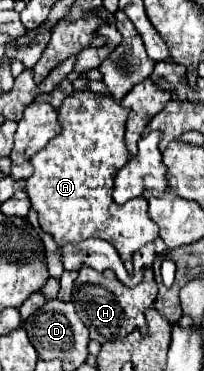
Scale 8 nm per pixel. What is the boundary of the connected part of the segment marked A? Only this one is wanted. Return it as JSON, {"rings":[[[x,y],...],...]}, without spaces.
{"rings":[[[74,91],[68,95],[58,109],[58,119],[62,125],[62,133],[54,137],[42,151],[32,157],[34,175],[26,181],[26,193],[30,197],[32,207],[40,217],[40,227],[54,237],[58,245],[80,243],[90,237],[104,239],[116,247],[124,265],[132,267],[132,255],[146,243],[152,243],[158,237],[156,223],[148,217],[148,203],[144,197],[132,199],[124,205],[116,205],[112,201],[112,183],[120,167],[128,163],[128,149],[124,145],[124,129],[128,119],[128,109],[124,109],[118,101],[108,95],[98,95],[92,91]]]}

